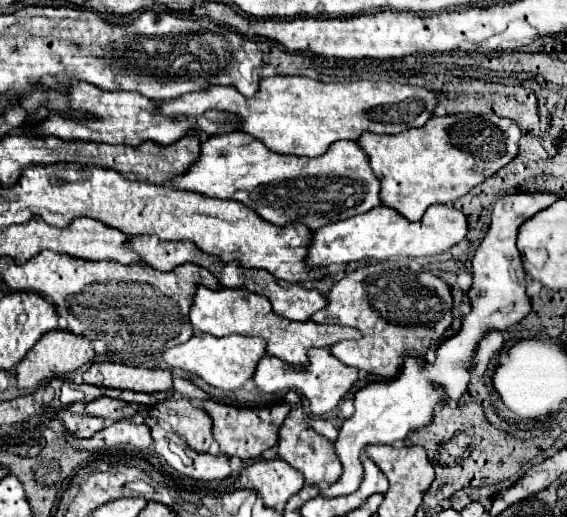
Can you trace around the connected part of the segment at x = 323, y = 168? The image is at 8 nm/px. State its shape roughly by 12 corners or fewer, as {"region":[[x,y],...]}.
{"region":[[242,132],[170,184],[310,230],[380,206],[350,140],[318,158]]}

